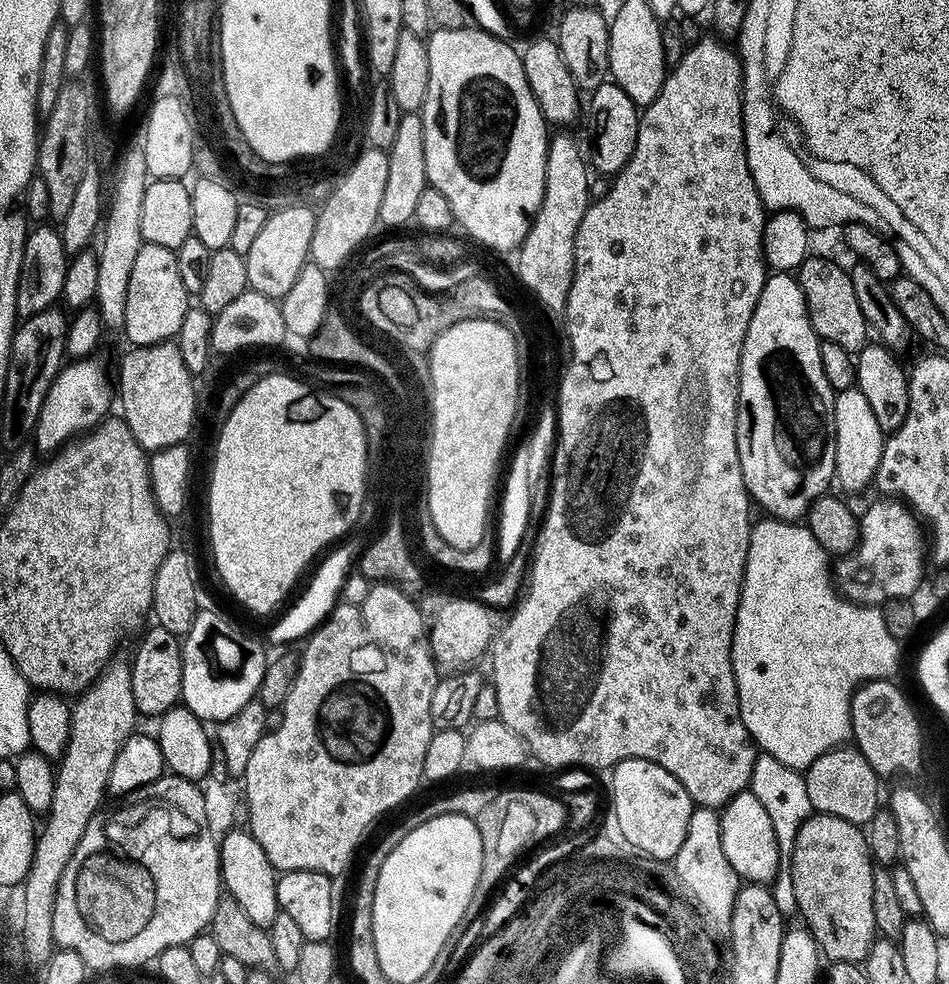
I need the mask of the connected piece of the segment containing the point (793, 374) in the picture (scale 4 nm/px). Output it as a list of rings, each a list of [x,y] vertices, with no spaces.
[[[776,272],[767,277],[764,289],[754,306],[754,314],[750,318],[750,326],[744,335],[744,341],[740,347],[740,385],[738,386],[738,402],[736,403],[736,445],[738,446],[738,458],[744,485],[748,491],[753,505],[761,504],[769,517],[781,522],[800,522],[808,515],[808,507],[819,496],[825,495],[832,484],[832,476],[836,471],[836,438],[834,435],[834,421],[832,419],[832,405],[834,393],[830,382],[826,382],[826,374],[822,370],[822,354],[820,353],[820,337],[812,328],[808,317],[808,300],[804,296],[804,285],[795,275],[787,276],[784,272]]]

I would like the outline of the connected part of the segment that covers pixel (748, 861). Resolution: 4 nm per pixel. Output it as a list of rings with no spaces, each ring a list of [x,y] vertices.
[[[750,790],[739,792],[719,813],[720,845],[741,881],[749,884],[767,885],[776,879],[782,867],[779,842],[776,841],[774,825],[762,802]]]

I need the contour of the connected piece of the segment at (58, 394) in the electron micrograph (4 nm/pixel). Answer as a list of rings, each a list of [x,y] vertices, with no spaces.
[[[63,365],[57,377],[53,379],[39,412],[34,429],[37,446],[48,452],[60,447],[78,433],[81,435],[95,429],[109,415],[111,402],[113,405],[114,390],[110,378],[102,382],[100,376],[92,372],[84,372],[80,376],[76,372],[74,378],[74,372],[68,372],[68,367]]]

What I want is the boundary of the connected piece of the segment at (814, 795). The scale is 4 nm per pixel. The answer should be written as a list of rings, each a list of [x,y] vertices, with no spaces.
[[[848,746],[822,753],[803,773],[806,792],[813,809],[842,818],[857,826],[867,826],[878,809],[876,780],[878,773],[863,757]]]

